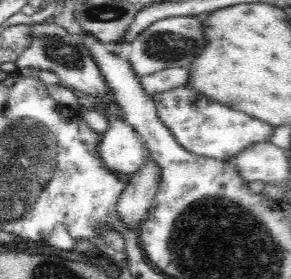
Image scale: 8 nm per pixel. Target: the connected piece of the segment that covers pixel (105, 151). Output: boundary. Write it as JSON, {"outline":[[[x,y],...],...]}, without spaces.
{"outline":[[[115,115],[107,116],[109,127],[101,133],[98,142],[98,157],[106,170],[127,178],[143,166],[147,149],[137,131]]]}

